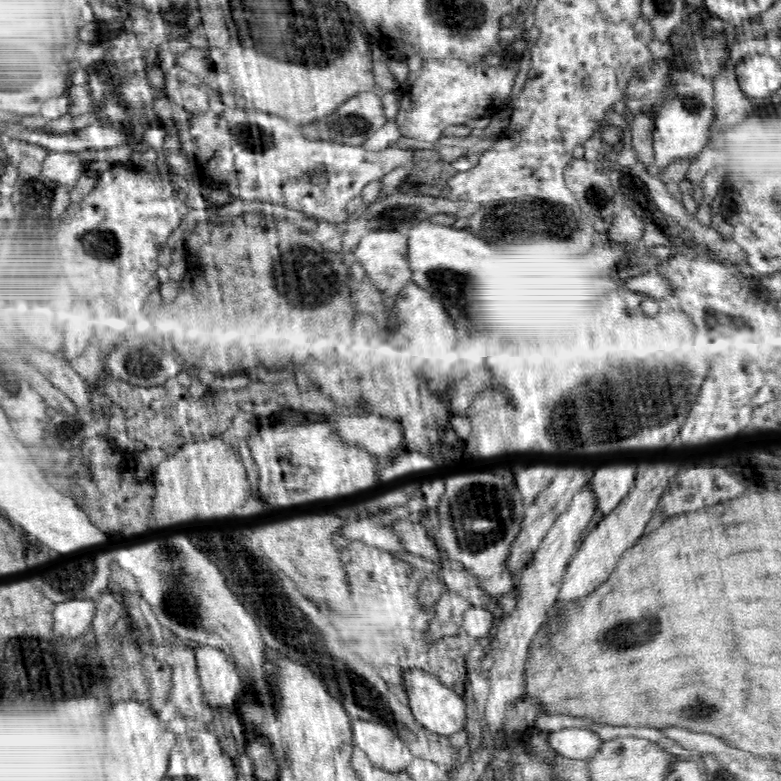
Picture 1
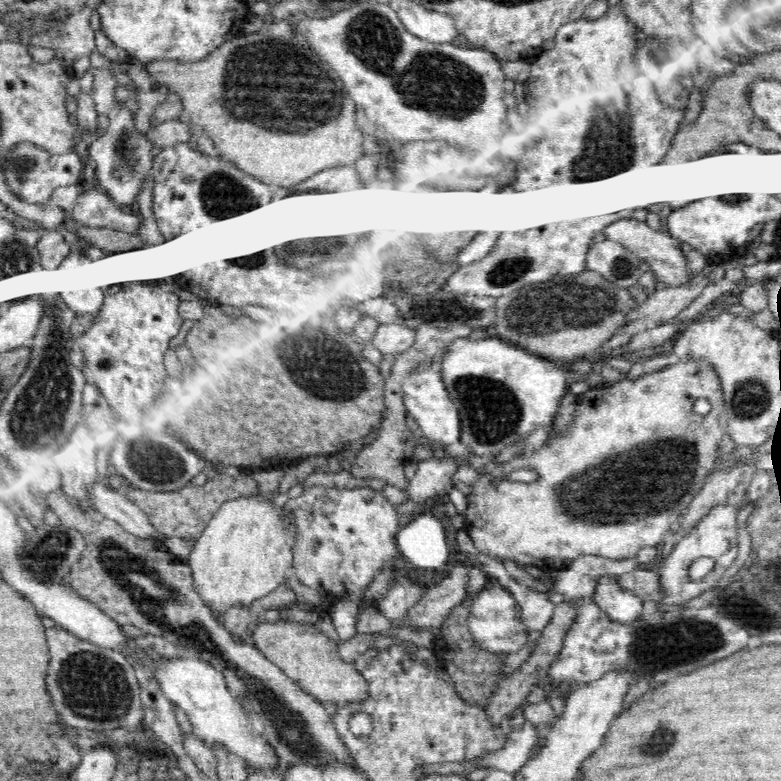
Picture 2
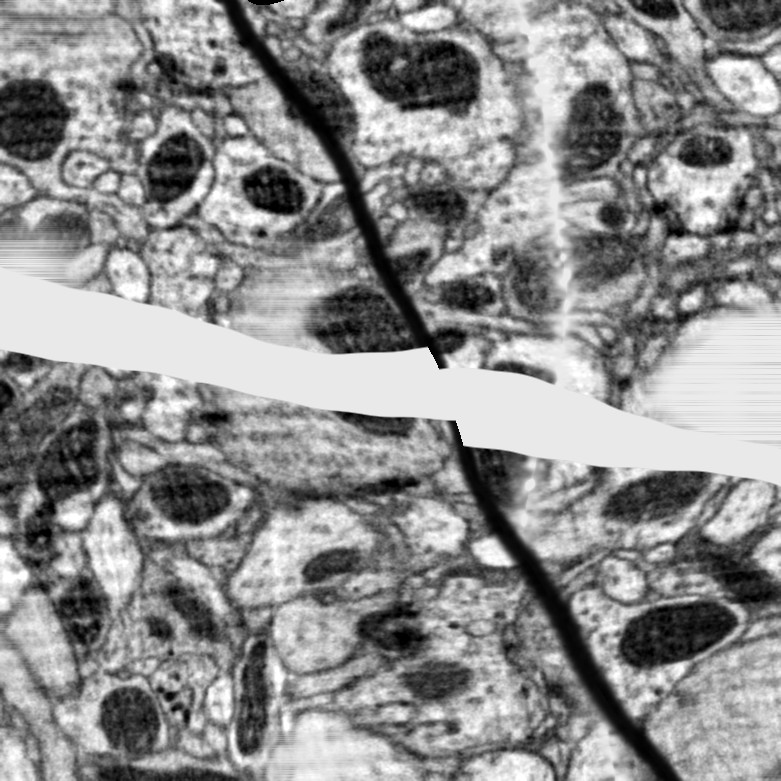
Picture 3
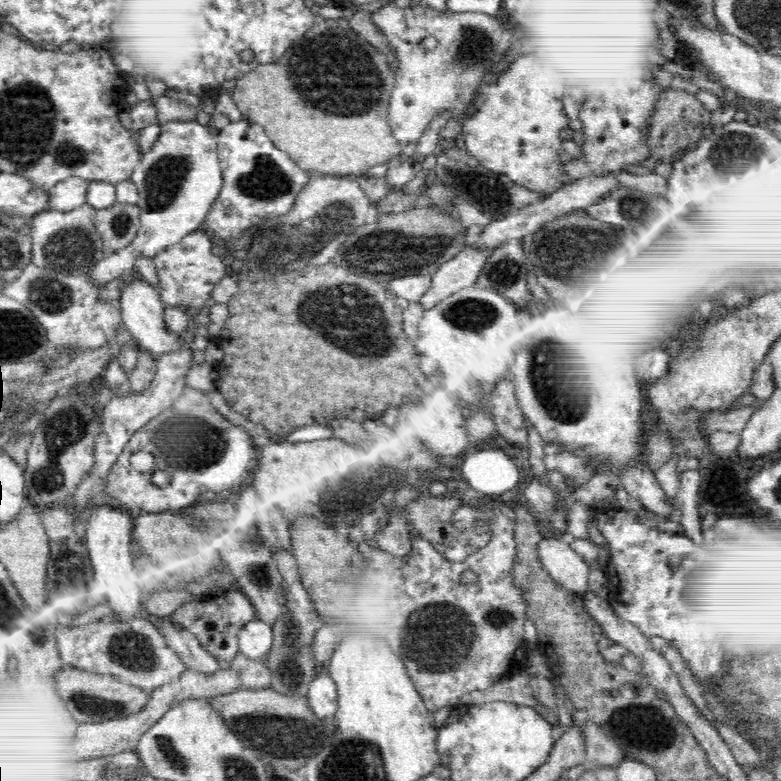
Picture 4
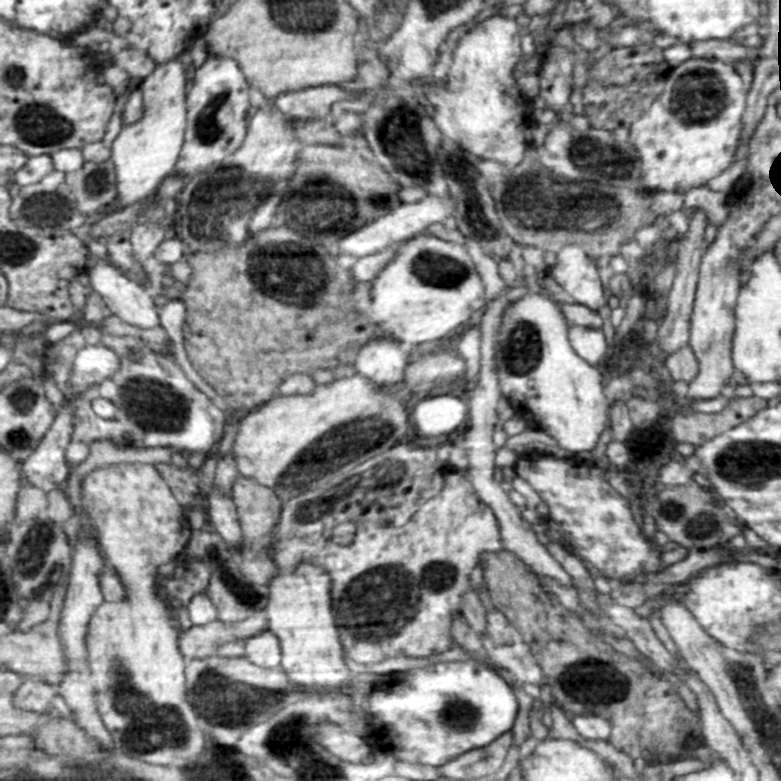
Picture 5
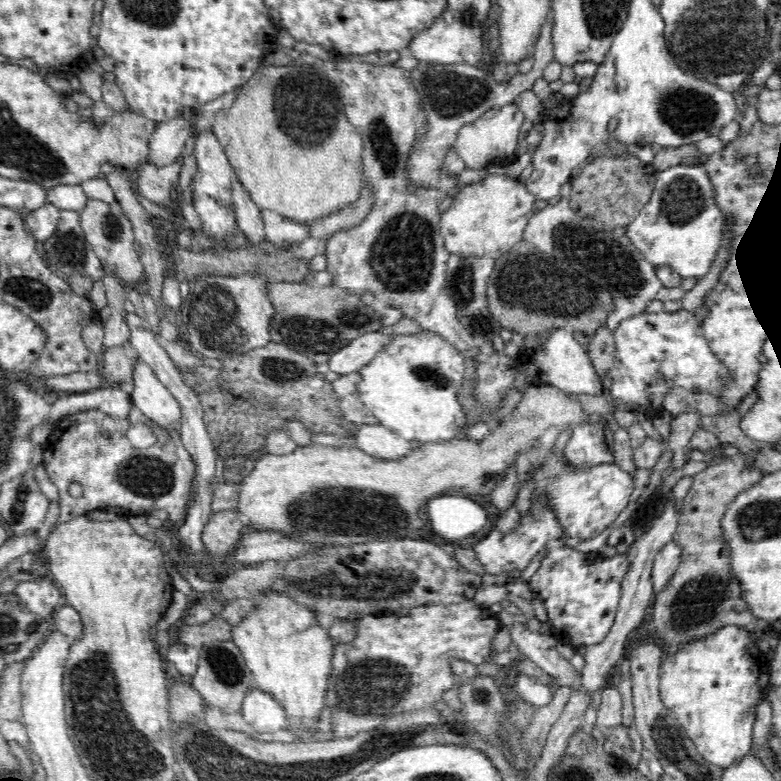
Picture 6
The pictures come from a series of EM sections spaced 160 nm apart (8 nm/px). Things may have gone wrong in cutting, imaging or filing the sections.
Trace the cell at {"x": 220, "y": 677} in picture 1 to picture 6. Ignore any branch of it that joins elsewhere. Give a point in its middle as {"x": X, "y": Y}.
{"x": 263, "y": 713}

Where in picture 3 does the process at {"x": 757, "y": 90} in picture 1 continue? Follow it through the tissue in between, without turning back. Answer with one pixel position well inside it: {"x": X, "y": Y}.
{"x": 744, "y": 80}

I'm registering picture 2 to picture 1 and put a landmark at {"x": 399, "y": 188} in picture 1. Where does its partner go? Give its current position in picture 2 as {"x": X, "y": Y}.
{"x": 410, "y": 283}

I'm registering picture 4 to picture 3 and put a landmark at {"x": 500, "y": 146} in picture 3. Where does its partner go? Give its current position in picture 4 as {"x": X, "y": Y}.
{"x": 533, "y": 129}

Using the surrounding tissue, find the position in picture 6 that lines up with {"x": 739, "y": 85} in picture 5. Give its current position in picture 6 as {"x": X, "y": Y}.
{"x": 716, "y": 187}

